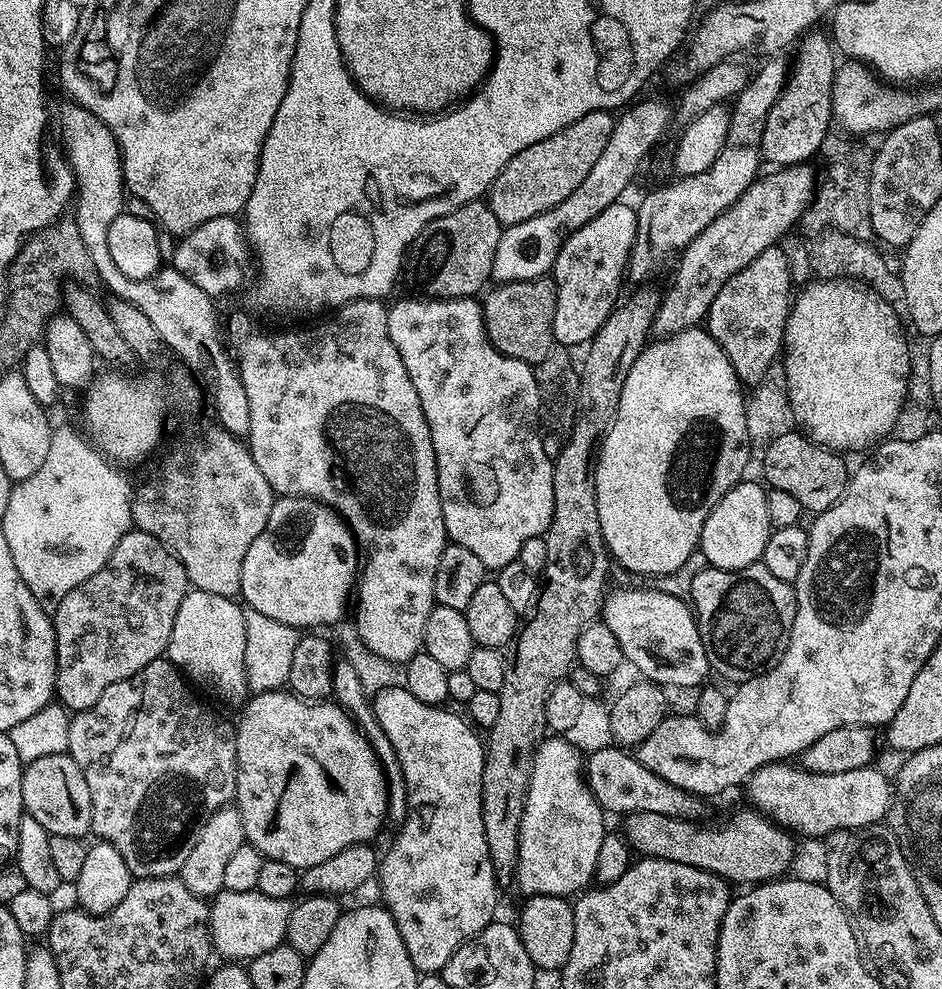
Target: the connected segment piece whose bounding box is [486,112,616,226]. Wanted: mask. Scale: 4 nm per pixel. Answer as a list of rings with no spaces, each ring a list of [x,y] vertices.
[[[591,112],[578,118],[578,122],[566,126],[558,134],[550,134],[550,138],[542,138],[542,142],[534,142],[534,146],[526,146],[526,150],[514,154],[514,158],[510,158],[508,165],[498,174],[498,178],[493,181],[486,193],[486,203],[494,218],[498,218],[501,226],[517,224],[526,222],[538,214],[546,214],[546,210],[554,210],[558,202],[566,202],[566,198],[570,198],[570,194],[578,190],[586,174],[594,170],[594,162],[598,162],[602,150],[606,150],[606,142],[615,125],[612,112]]]

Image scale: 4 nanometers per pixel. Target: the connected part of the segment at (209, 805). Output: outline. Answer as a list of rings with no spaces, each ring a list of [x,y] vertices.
[[[161,658],[142,666],[138,674],[106,686],[90,710],[70,719],[67,755],[90,786],[91,831],[114,846],[133,877],[142,880],[177,875],[204,823],[218,809],[231,805],[236,795],[236,724],[207,708],[192,691],[184,673],[171,660]]]

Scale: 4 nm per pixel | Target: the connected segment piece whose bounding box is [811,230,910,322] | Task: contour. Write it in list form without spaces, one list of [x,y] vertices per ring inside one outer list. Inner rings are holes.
[[[832,230],[819,237],[816,248],[811,253],[813,271],[823,279],[853,279],[857,282],[867,283],[872,289],[891,305],[895,314],[904,322],[910,318],[910,306],[907,305],[906,290],[903,289],[902,280],[897,271],[890,270],[885,258],[878,252],[871,241],[858,239],[851,233]]]

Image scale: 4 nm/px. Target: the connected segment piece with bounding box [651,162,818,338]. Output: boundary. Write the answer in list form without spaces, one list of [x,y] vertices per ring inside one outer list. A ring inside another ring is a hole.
[[[811,163],[789,164],[777,167],[772,173],[761,175],[734,206],[730,206],[698,238],[691,240],[679,253],[680,265],[672,285],[660,298],[660,305],[652,323],[651,335],[665,338],[687,328],[697,327],[707,317],[710,302],[714,302],[718,290],[738,270],[750,266],[762,250],[777,247],[786,236],[801,223],[801,216],[813,202],[818,188],[818,176],[812,173]]]

